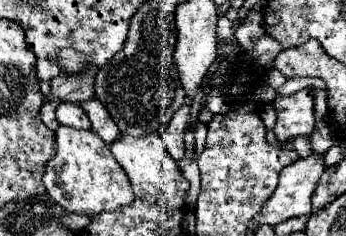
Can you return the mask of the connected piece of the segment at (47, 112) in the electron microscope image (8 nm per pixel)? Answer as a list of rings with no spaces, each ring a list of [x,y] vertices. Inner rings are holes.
[[[52,100],[52,102],[46,102],[43,104],[39,111],[39,116],[45,126],[51,131],[55,132],[59,127],[58,121],[56,120],[55,111],[61,102]]]

